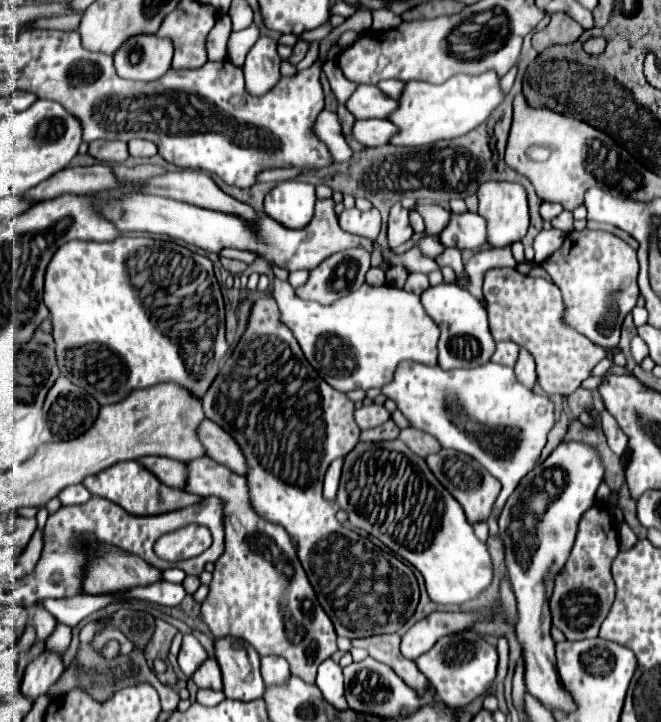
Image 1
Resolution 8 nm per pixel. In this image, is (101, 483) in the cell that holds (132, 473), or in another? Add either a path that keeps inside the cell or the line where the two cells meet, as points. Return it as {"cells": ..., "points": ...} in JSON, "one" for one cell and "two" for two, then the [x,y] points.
{"cells":"one","points":[[120,484]]}

